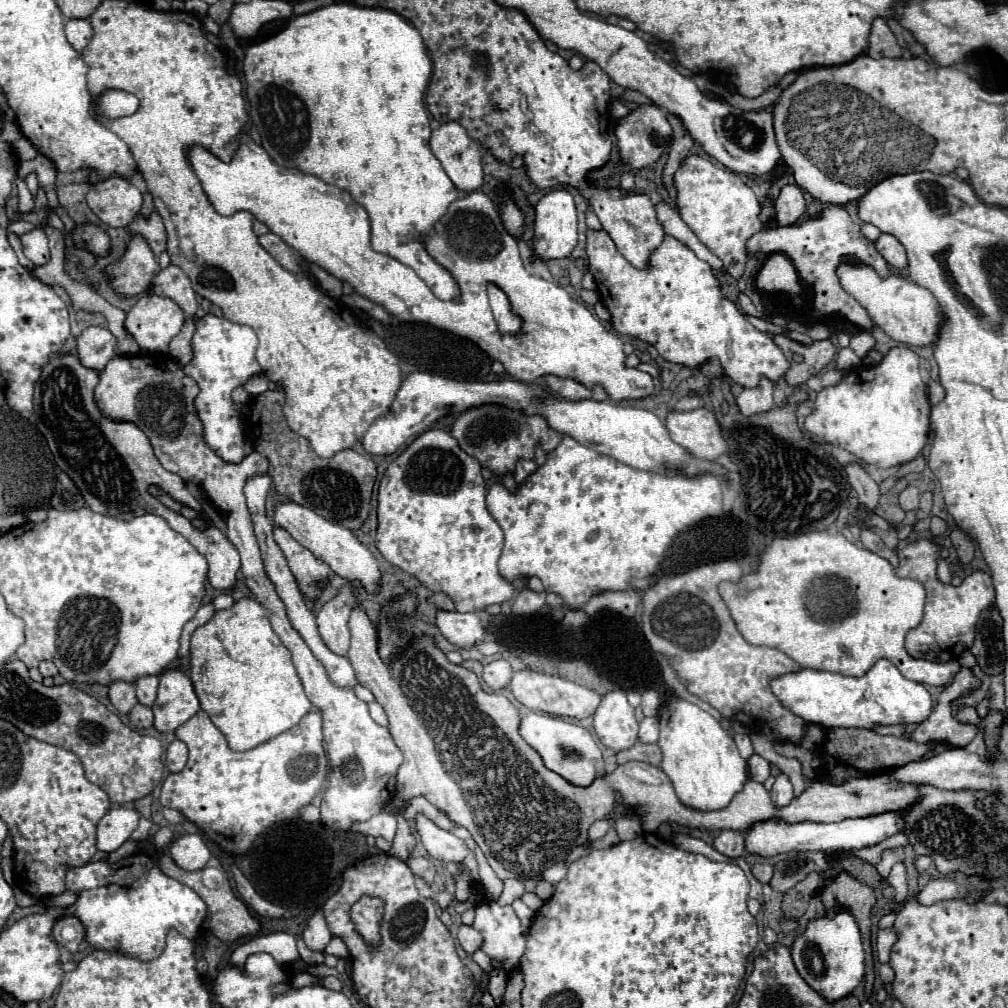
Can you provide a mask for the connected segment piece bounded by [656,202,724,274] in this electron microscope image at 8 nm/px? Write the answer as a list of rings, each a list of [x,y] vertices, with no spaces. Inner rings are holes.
[[[660,202],[660,204],[656,206],[656,212],[658,212],[658,220],[662,222],[662,228],[664,228],[666,234],[670,234],[670,236],[674,236],[676,240],[680,240],[682,244],[686,244],[700,260],[708,262],[708,264],[714,268],[714,272],[720,272],[720,274],[724,272],[722,260],[720,260],[718,256],[714,256],[714,254],[694,236],[694,232],[686,226],[686,222],[682,222],[682,218],[678,216],[678,212],[676,212],[672,206]]]

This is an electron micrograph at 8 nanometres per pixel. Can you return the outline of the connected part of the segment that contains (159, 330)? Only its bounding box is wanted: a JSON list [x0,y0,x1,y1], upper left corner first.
[126,292,184,354]

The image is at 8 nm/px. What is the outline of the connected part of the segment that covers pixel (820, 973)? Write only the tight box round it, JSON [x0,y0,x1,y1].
[792,908,864,1002]

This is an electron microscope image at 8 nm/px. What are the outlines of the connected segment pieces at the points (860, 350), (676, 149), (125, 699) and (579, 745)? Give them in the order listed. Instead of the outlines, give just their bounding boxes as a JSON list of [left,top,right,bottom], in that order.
[[850,332,874,358],[662,116,694,200],[108,680,138,714],[520,712,602,786]]

